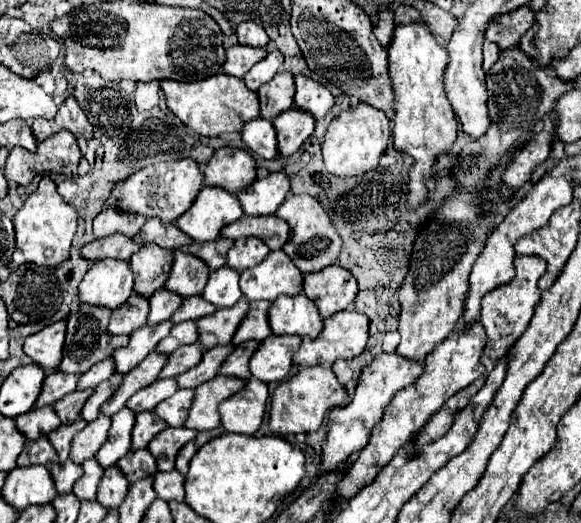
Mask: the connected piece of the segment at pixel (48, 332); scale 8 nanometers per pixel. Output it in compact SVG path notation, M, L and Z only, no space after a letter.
M60 320L28 336L24 342L24 352L34 360L34 364L42 366L46 372L52 372L58 368L62 360L64 336L66 336L66 320Z

